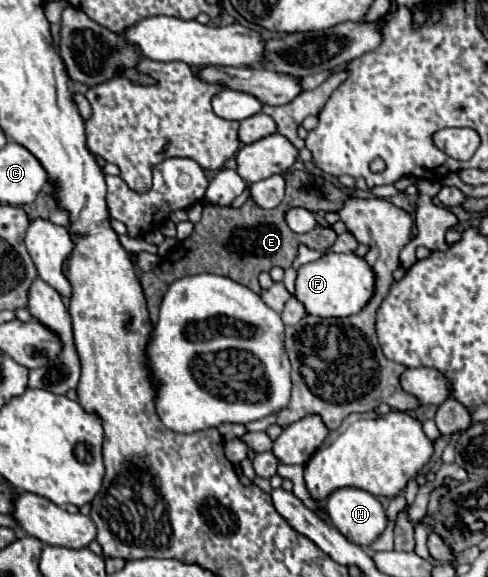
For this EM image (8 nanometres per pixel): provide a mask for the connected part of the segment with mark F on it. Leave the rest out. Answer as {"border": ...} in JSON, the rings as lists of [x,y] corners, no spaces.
{"border":[[[353,252],[325,254],[319,260],[305,264],[297,270],[295,298],[305,304],[307,314],[321,318],[345,318],[361,312],[375,294],[373,268]]]}

